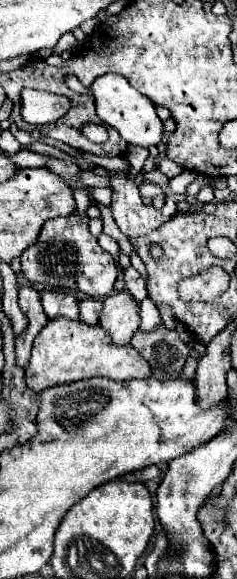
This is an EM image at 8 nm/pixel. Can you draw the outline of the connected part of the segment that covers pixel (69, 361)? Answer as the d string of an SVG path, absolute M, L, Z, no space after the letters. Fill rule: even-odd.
M65 317L49 319L43 331L35 337L29 365L25 367L25 383L27 389L39 393L41 389L49 389L53 385L73 383L79 379L91 377L107 377L113 381L129 381L129 379L147 379L151 375L149 363L131 347L111 345L101 327L91 327L81 321L71 321Z

